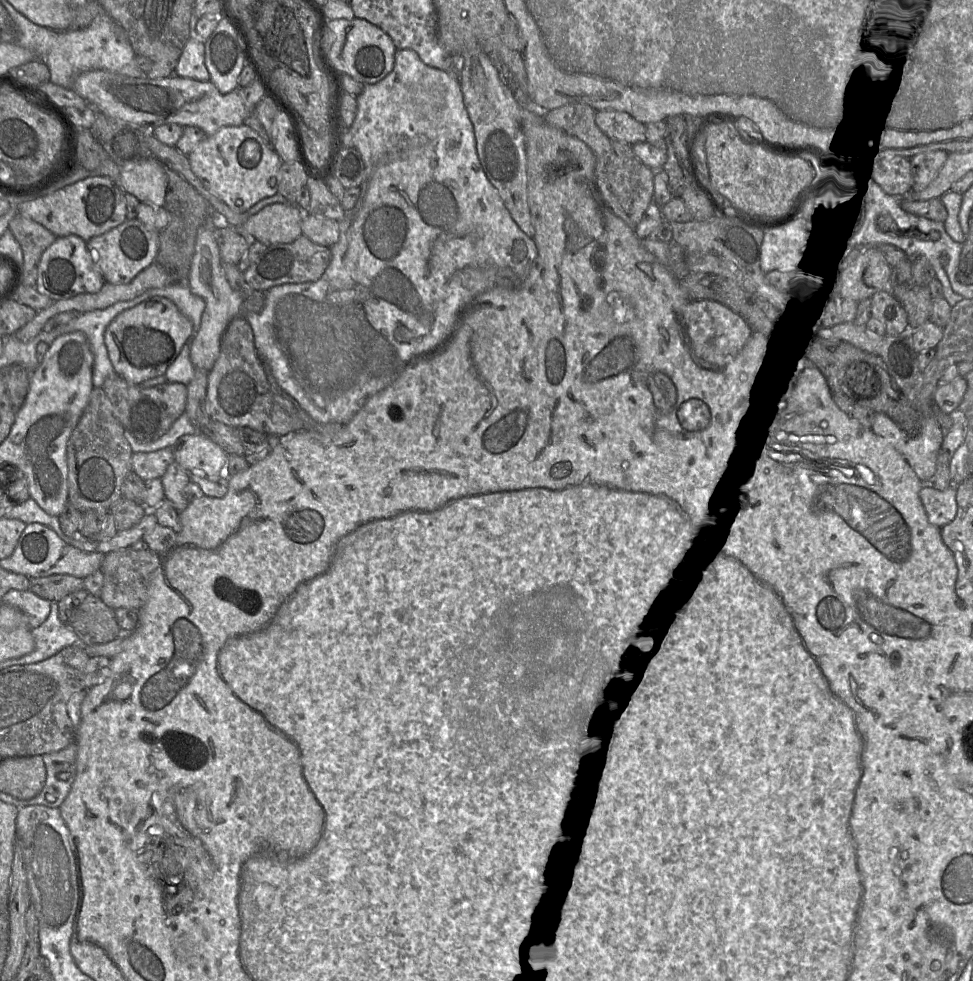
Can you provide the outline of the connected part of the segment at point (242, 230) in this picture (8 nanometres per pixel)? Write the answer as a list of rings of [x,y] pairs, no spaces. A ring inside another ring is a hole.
[[[273,203],[265,206],[240,227],[233,227],[245,238],[253,238],[266,246],[291,243],[302,235],[303,208],[297,204]]]

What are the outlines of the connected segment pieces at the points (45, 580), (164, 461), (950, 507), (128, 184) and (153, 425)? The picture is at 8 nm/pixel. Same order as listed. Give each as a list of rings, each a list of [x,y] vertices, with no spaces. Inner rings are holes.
[[[68,574],[30,578],[30,590],[37,596],[58,602],[66,595],[84,588],[84,579]]]
[[[171,447],[154,452],[133,453],[132,471],[144,481],[161,478],[173,461],[174,455]]]
[[[924,484],[919,492],[931,524],[941,528],[951,522],[957,513],[956,486],[937,490],[930,484]]]
[[[142,159],[121,167],[117,185],[140,202],[163,207],[168,184],[166,168],[157,159]]]
[[[115,373],[104,381],[101,388],[112,405],[114,416],[124,430],[141,443],[152,443],[160,439],[185,412],[187,386],[182,383],[166,382],[143,388],[138,384],[127,382]]]

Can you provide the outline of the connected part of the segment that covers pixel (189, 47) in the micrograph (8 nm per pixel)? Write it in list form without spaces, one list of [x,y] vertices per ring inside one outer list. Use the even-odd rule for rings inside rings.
[[[196,36],[190,37],[183,48],[174,75],[206,82],[210,80],[210,74],[204,62],[204,42]]]

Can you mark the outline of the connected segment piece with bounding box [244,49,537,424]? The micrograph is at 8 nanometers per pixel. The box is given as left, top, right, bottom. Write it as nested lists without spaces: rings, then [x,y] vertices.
[[[397,49],[392,71],[382,80],[375,84],[365,84],[363,91],[356,97],[357,110],[352,125],[348,128],[352,136],[354,147],[359,151],[364,162],[364,179],[359,186],[360,194],[354,207],[345,211],[345,215],[339,222],[339,239],[330,247],[331,259],[322,276],[313,282],[288,283],[275,286],[265,292],[265,305],[258,313],[246,313],[245,319],[249,322],[254,335],[254,345],[260,360],[268,365],[277,384],[288,393],[314,421],[319,423],[339,423],[347,424],[354,415],[363,407],[368,398],[377,394],[379,391],[388,387],[401,374],[404,368],[417,356],[433,348],[438,341],[446,334],[453,320],[461,313],[461,308],[479,294],[494,288],[515,288],[518,287],[527,277],[536,257],[537,247],[533,238],[527,236],[512,219],[506,209],[503,200],[499,196],[497,189],[488,180],[476,151],[476,140],[473,124],[469,119],[467,110],[463,102],[463,94],[460,83],[454,73],[449,73],[424,64],[417,53],[411,49]]]

